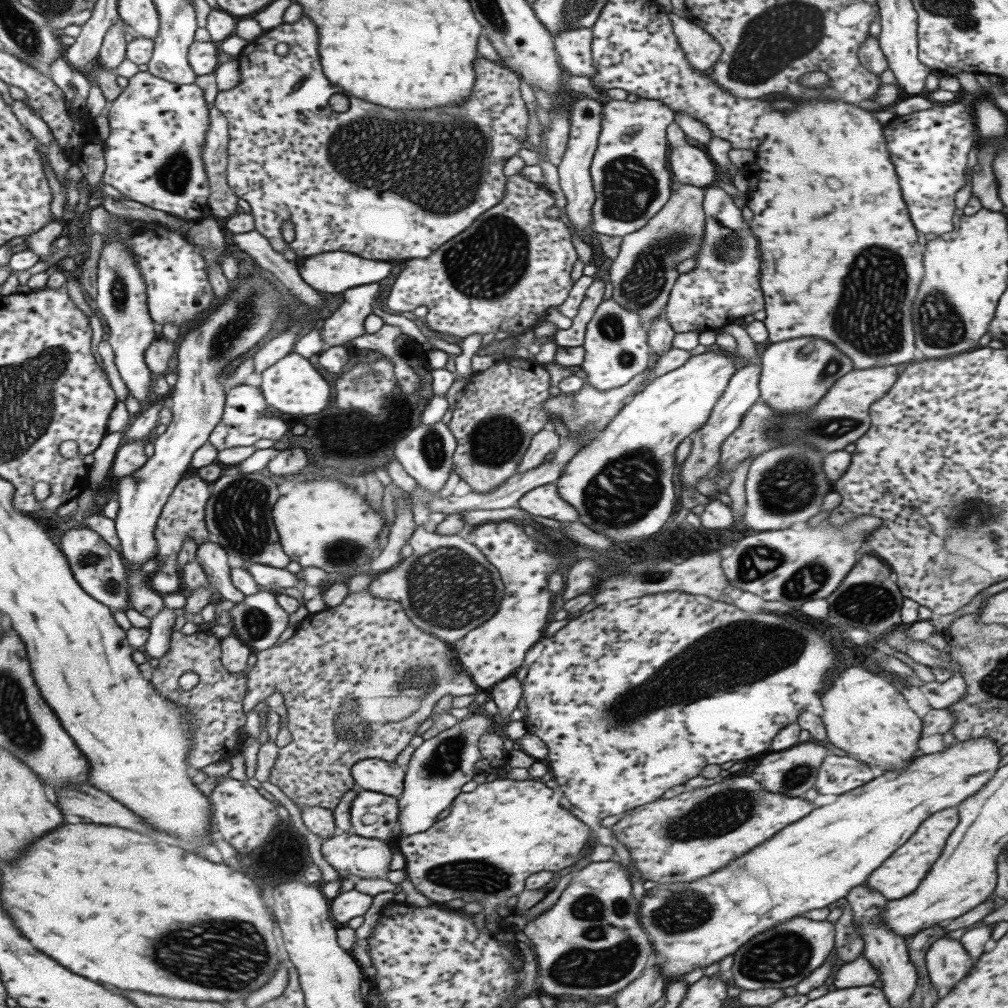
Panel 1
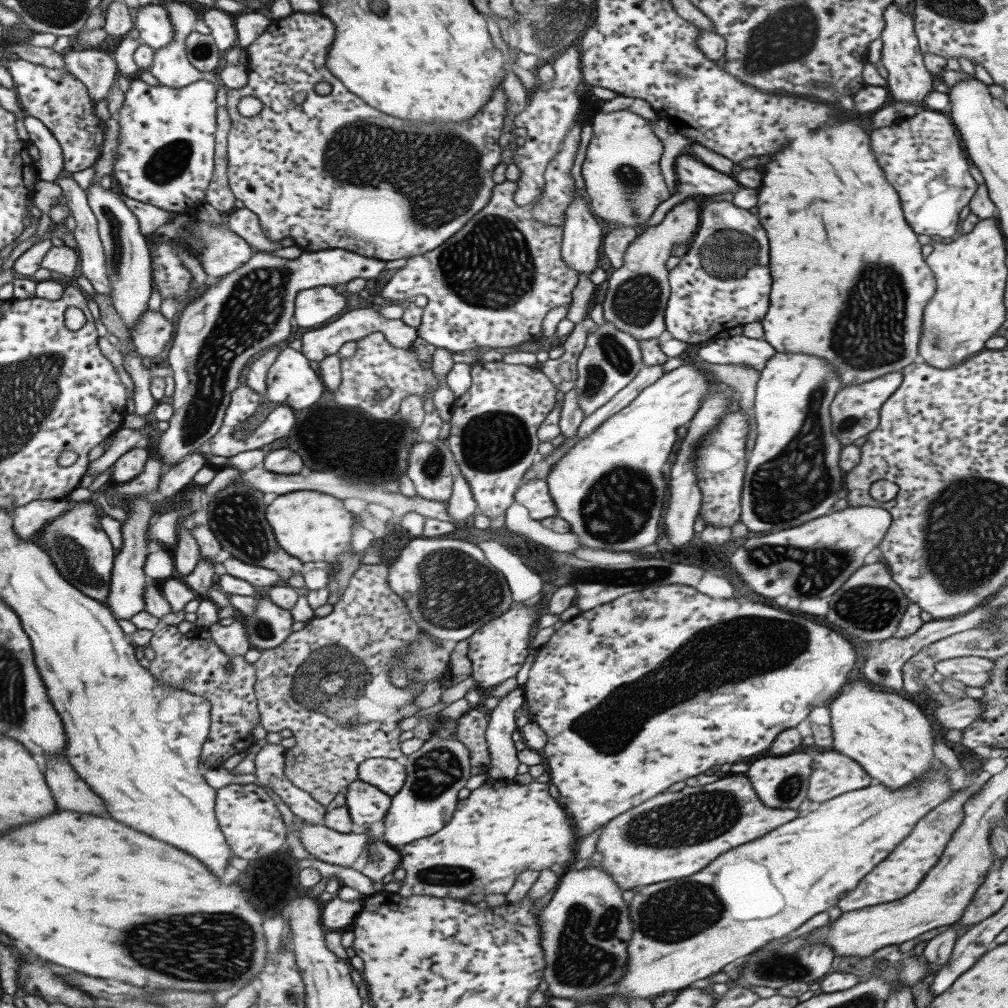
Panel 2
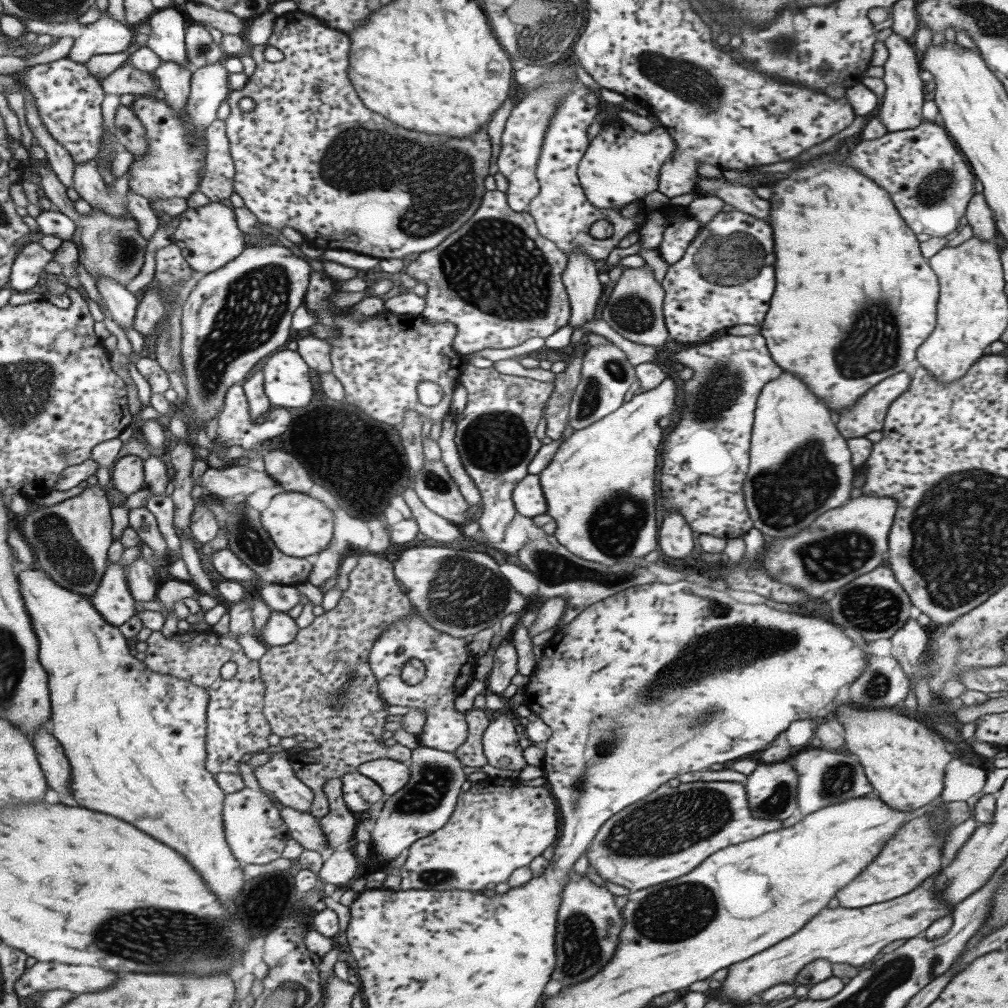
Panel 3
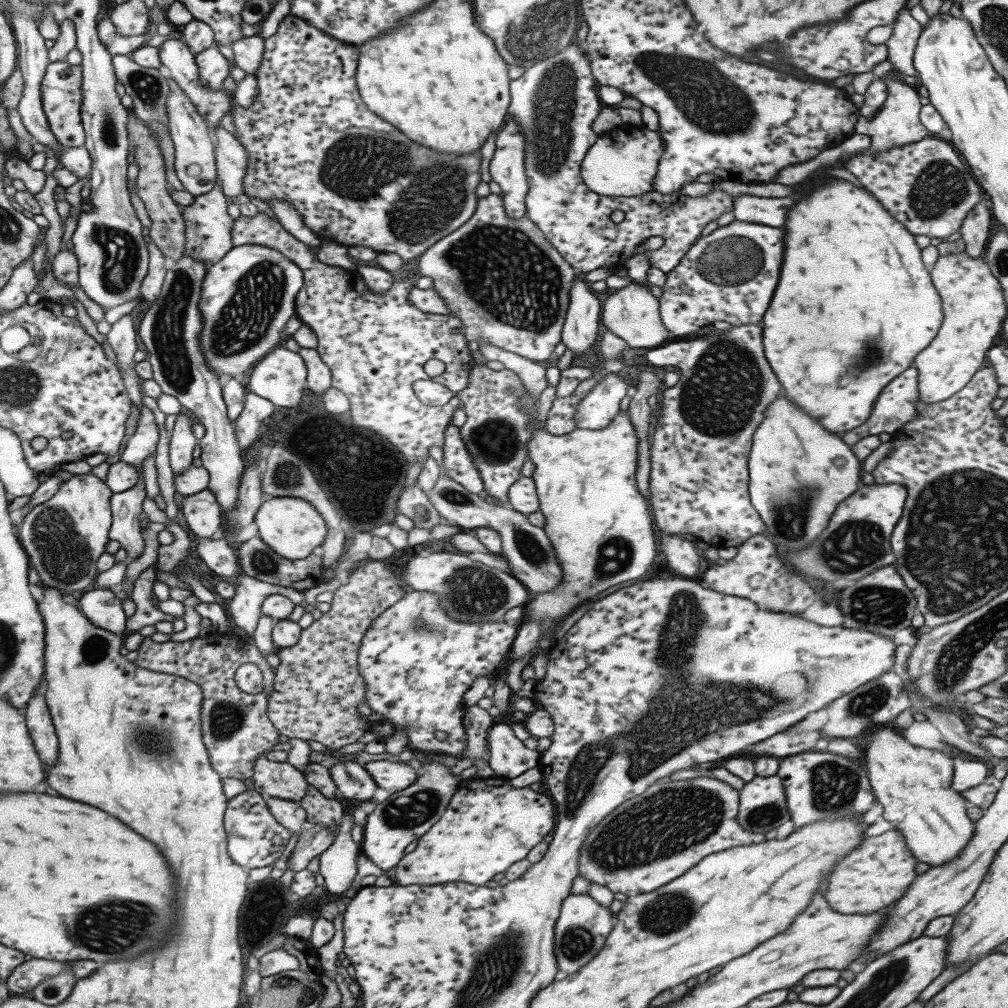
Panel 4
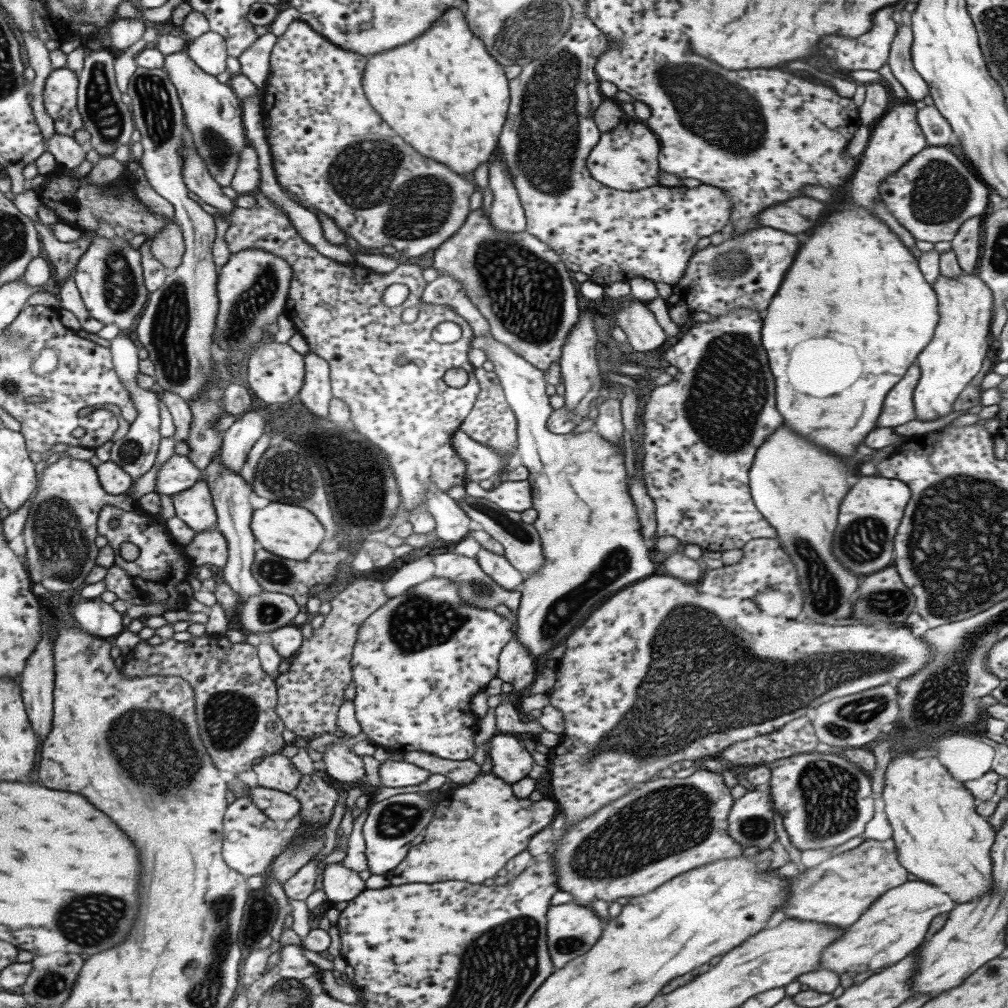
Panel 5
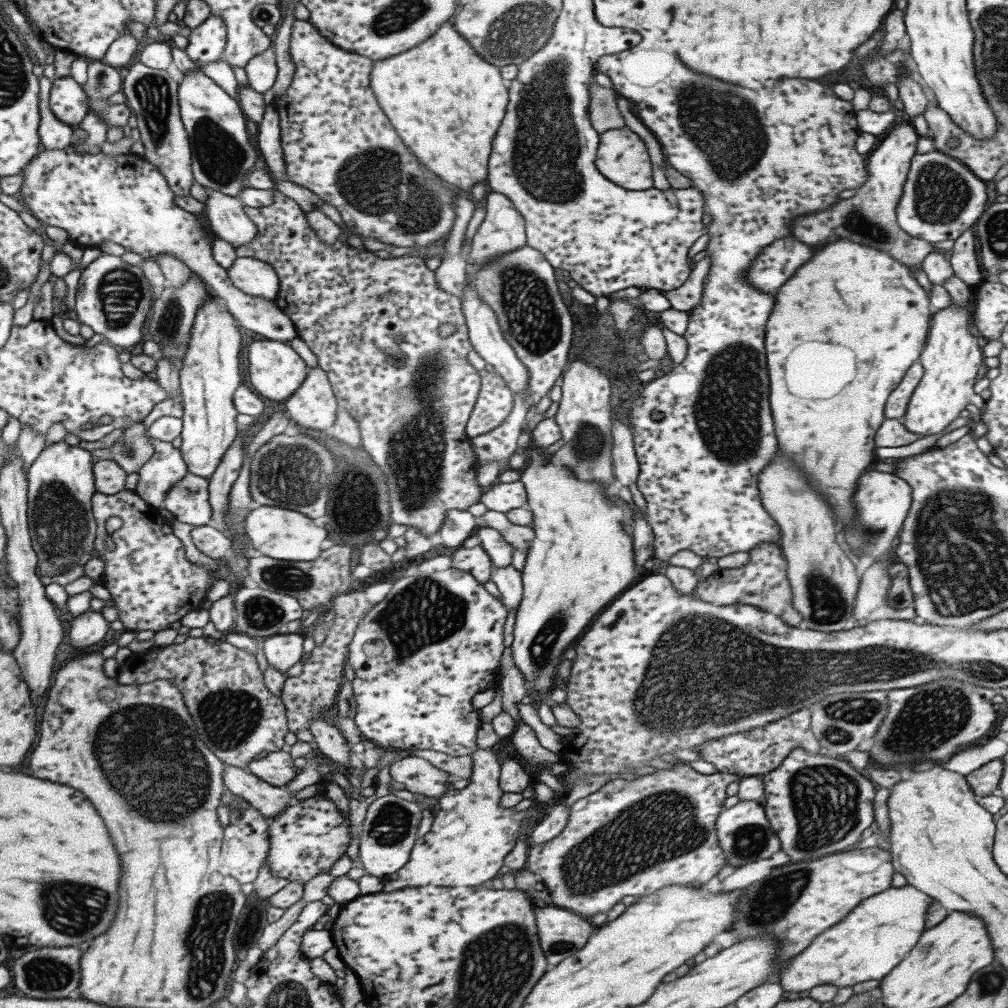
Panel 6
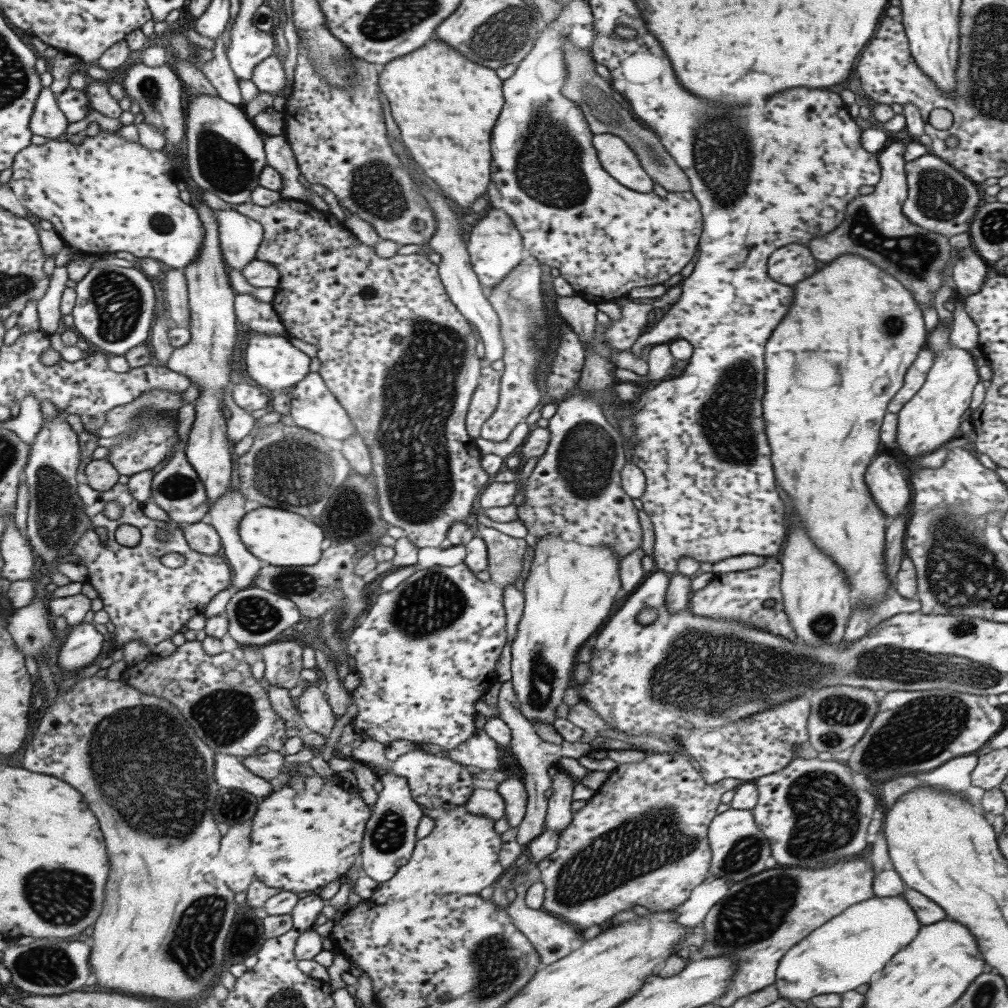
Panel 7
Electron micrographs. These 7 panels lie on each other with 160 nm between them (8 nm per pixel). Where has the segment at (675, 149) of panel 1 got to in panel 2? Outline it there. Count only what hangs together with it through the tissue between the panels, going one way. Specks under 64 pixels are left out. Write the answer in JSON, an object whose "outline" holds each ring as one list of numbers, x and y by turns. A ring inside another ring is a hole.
{"outline":[[683,152,675,159,676,191,669,199,661,202,655,212,644,222,643,227,655,226,665,214,677,204,693,195,717,197,729,193,734,195,741,189,735,178,705,165,698,158]]}

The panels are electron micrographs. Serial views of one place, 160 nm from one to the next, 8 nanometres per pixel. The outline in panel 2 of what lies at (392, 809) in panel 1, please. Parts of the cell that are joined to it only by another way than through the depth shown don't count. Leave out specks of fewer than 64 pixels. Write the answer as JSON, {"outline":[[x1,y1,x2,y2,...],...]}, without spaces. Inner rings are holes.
{"outline":[[359,779,345,788,346,808,353,824,369,828,373,822,383,821,391,797]]}

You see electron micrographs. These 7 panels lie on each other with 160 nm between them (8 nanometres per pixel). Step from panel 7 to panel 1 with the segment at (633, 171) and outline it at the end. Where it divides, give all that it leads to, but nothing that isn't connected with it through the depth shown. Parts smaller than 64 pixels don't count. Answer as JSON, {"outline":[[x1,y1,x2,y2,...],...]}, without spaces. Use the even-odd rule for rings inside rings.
{"outline":[[657,99,614,100,602,106,601,130,589,172,594,192,591,233,619,236,640,230,671,196,666,128,674,112]]}

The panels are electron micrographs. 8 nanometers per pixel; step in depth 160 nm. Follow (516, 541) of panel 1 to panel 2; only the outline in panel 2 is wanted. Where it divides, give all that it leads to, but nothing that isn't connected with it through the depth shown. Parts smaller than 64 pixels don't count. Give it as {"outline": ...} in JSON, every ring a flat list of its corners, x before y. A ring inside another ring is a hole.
{"outline":[[513,602,503,614,474,630,473,634,466,638,468,646,466,655,471,663,471,676,476,686,496,687,517,674,527,656,538,616,539,612,534,605,525,606,523,603]]}

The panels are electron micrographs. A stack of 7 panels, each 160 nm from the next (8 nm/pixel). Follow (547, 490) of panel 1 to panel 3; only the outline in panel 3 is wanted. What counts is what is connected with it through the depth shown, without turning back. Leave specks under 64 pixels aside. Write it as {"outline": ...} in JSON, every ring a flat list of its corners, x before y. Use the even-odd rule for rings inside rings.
{"outline":[[527,474,512,490,514,509,523,516,533,518,546,513,546,502,535,474]]}

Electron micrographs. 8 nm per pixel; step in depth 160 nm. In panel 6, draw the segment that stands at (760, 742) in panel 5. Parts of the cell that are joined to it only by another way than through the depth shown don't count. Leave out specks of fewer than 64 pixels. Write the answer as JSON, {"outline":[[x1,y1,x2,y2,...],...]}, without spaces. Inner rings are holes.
{"outline":[[797,710,779,720,750,728,743,733,729,734,713,741,705,741,695,750,699,753,699,758,715,766,717,773,729,773,741,777,764,775,776,769,793,749,803,749,812,755,816,754,820,747,817,740,813,738,809,725,810,710]]}

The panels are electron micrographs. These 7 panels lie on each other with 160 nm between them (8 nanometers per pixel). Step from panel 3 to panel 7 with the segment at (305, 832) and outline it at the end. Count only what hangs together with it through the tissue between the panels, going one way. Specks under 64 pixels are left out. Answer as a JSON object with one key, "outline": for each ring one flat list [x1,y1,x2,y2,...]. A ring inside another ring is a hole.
{"outline":[[214,754,214,774,221,788,237,788,261,800,271,794,272,786,265,779,249,772,241,759,227,754]]}

